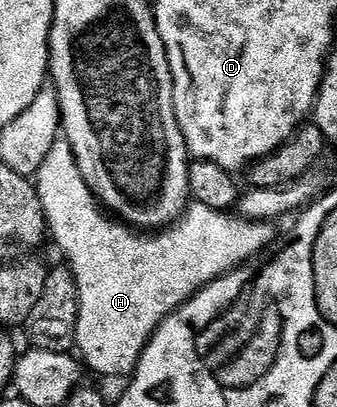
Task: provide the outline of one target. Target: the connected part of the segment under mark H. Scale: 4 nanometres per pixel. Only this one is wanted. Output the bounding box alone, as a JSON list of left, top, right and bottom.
[35,137,273,376]

